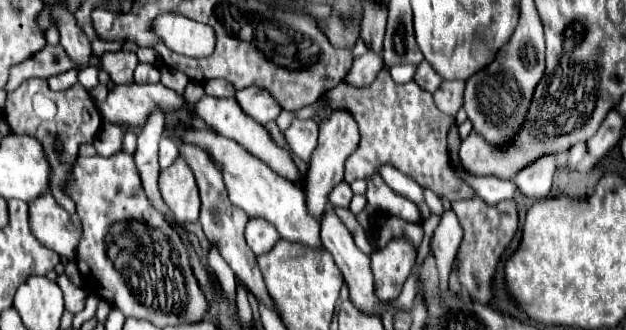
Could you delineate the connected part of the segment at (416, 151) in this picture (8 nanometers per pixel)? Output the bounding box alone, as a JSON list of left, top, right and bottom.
[315,69,475,203]

